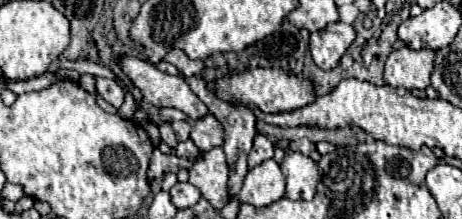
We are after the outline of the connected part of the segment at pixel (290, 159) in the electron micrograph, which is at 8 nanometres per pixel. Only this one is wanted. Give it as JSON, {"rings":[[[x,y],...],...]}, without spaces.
{"rings":[[[288,152],[280,168],[282,174],[286,176],[286,198],[290,200],[314,198],[320,174],[318,174],[318,164],[310,156],[302,152]]]}

